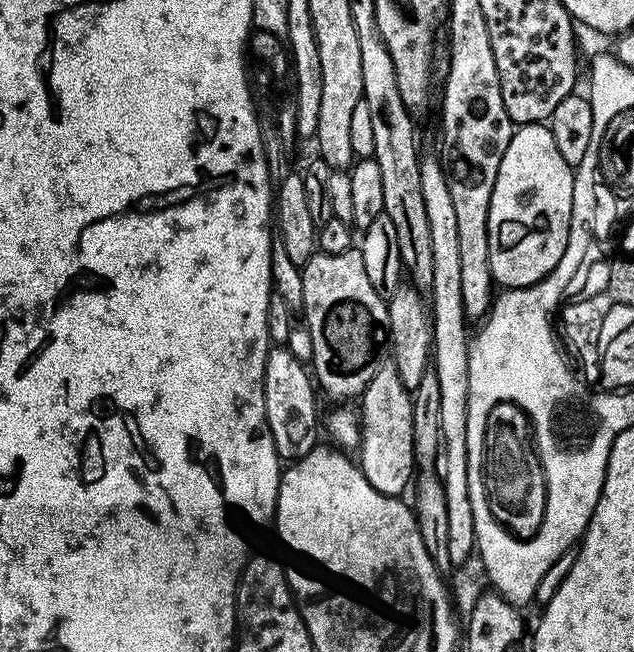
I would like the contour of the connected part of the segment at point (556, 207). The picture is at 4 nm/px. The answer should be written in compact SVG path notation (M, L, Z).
M543 123L522 124L513 131L510 146L502 154L502 166L498 166L497 181L489 206L489 268L497 285L509 288L529 288L549 276L558 266L566 250L566 242L572 225L572 205L577 203L578 185L574 170L562 158L558 146L554 146L554 134Z

